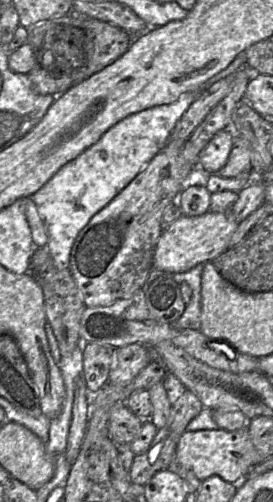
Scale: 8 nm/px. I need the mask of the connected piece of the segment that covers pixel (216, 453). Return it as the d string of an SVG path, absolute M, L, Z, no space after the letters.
M246 426L236 431L186 430L178 441L175 459L193 472L201 482L211 476L219 476L226 482L240 484L250 469L257 465L257 452Z

